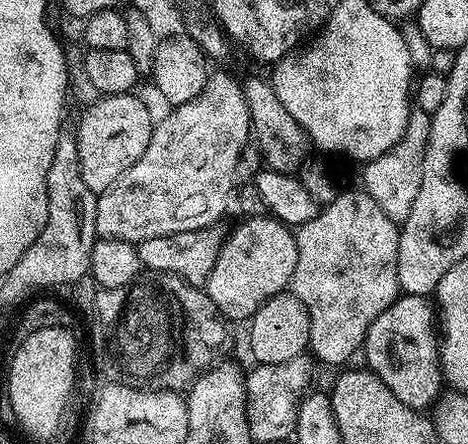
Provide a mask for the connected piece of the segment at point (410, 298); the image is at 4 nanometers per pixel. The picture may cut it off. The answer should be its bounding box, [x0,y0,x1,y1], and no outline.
[361,294,445,412]

